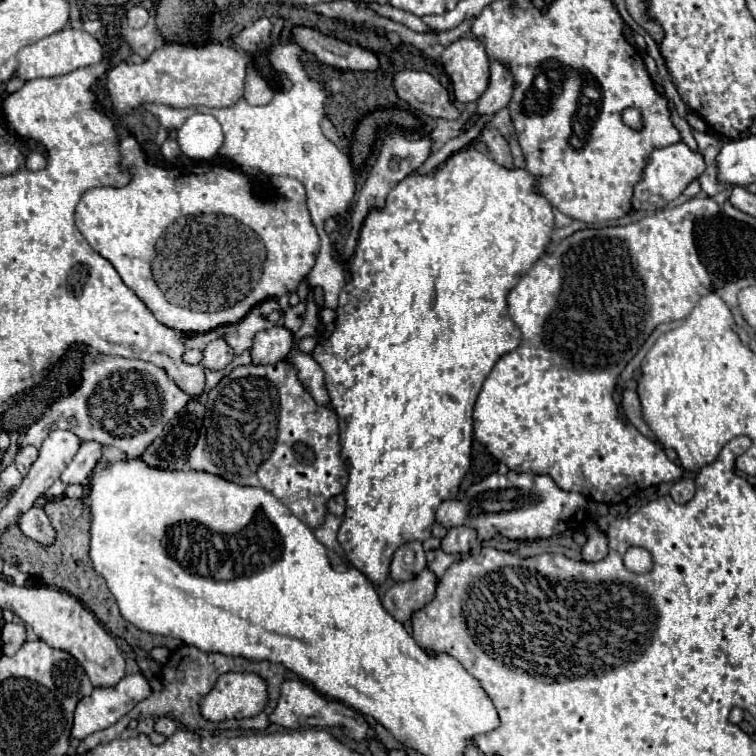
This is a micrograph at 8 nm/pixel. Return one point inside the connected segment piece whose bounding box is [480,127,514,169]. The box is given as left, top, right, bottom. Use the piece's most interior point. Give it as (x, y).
(499, 149)

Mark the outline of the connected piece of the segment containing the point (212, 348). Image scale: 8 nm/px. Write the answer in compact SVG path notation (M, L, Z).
M214 339L212 343L208 343L202 355L202 367L210 371L220 371L234 359L234 351L230 351L230 345L224 339Z

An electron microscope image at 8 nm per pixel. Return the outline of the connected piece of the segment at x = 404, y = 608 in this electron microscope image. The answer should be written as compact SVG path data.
M428 569L422 571L412 581L394 583L386 595L382 597L382 607L400 623L412 619L416 611L420 611L426 603L432 601L436 593L436 575Z

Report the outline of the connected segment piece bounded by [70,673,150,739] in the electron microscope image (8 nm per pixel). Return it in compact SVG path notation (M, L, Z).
M134 673L134 675L126 675L116 687L96 687L92 691L92 695L88 697L82 697L76 705L76 711L74 711L74 725L72 725L72 733L70 737L72 739L84 739L88 737L90 733L94 731L100 731L100 729L106 729L110 725L114 725L118 719L122 719L134 705L138 705L140 701L144 701L146 697L150 695L150 685L148 681L140 675L140 673Z

